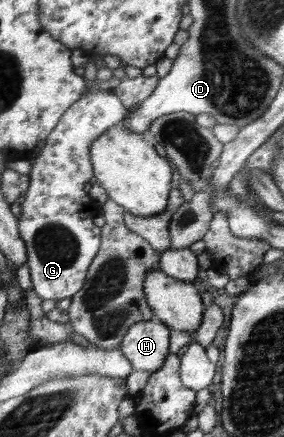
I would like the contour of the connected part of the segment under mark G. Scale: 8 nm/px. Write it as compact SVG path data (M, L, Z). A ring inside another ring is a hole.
M95 90L83 95L66 110L65 116L54 126L47 137L46 145L40 149L30 170L30 185L26 190L25 201L20 205L21 216L18 218L20 237L26 244L27 266L31 272L33 291L42 300L63 300L72 298L85 283L93 258L99 252L99 226L93 224L93 218L101 213L102 205L85 192L87 182L94 176L90 161L92 142L110 126L123 121L129 110L121 99L112 91Z

